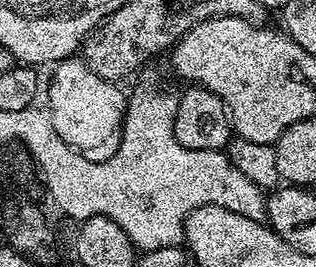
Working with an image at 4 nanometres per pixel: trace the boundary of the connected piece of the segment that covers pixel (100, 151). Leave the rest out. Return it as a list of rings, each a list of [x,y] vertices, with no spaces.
[[[81,58],[60,60],[53,65],[51,72],[54,73],[50,76],[50,89],[47,92],[45,89],[44,96],[50,99],[48,111],[56,134],[69,148],[79,152],[81,156],[88,158],[94,164],[112,158],[122,141],[122,117],[126,114],[127,101],[124,92],[122,96],[121,90],[118,89],[119,85],[115,81],[100,78],[100,74],[93,72]]]

